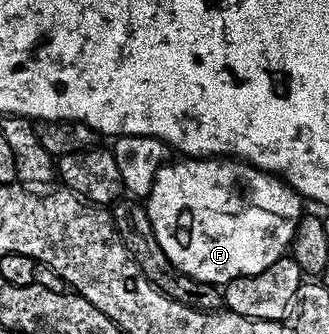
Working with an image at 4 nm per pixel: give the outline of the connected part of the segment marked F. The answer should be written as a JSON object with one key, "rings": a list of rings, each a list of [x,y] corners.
{"rings":[[[184,156],[179,160],[181,162],[165,161],[158,168],[146,199],[150,224],[154,224],[154,236],[158,236],[158,244],[162,244],[162,252],[170,256],[170,264],[174,264],[174,268],[199,282],[223,287],[235,278],[266,272],[270,264],[289,253],[292,237],[306,213],[306,206],[287,182],[267,170],[227,156]]]}

